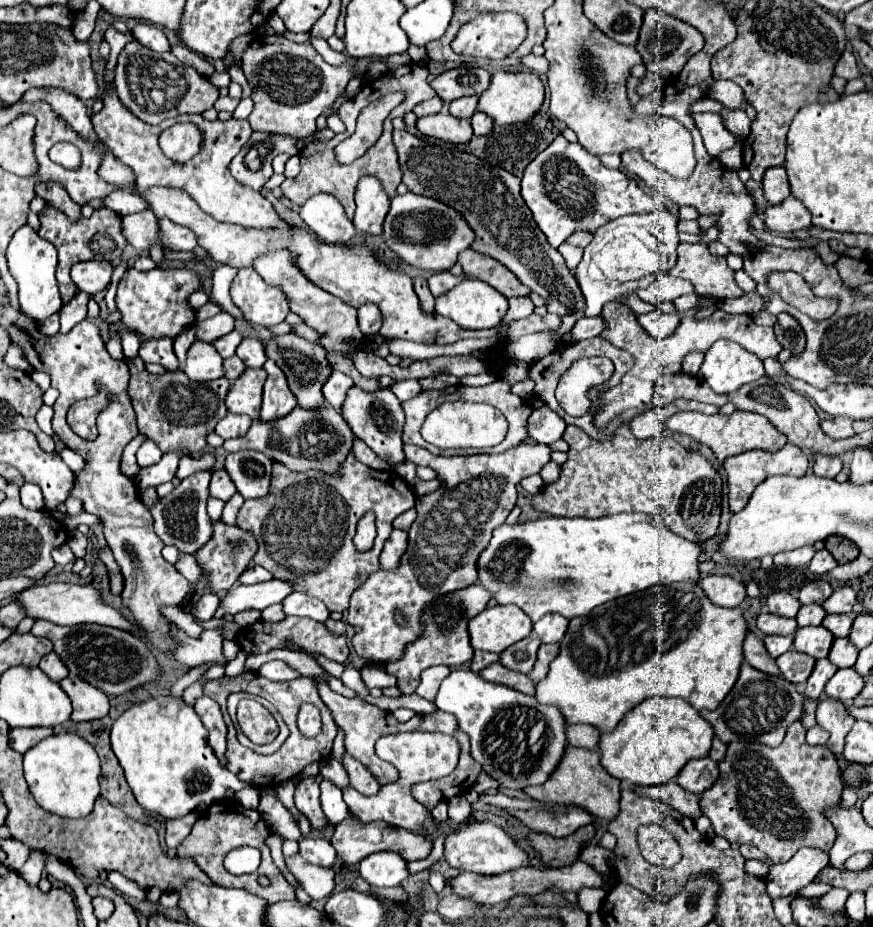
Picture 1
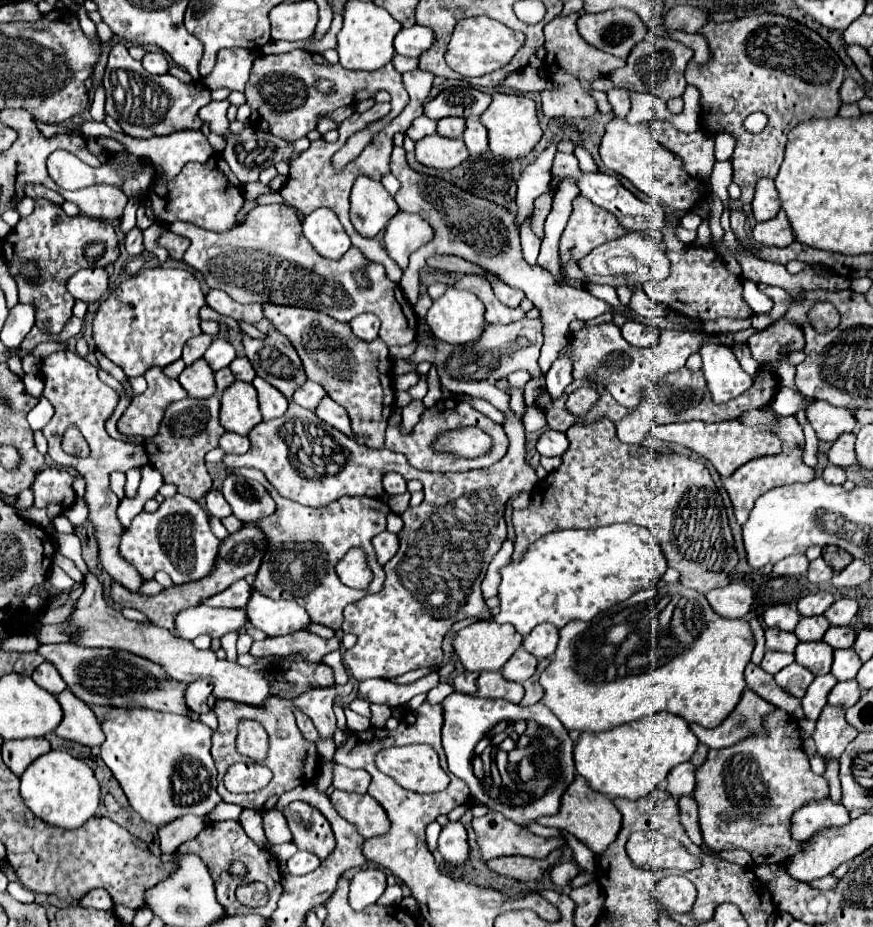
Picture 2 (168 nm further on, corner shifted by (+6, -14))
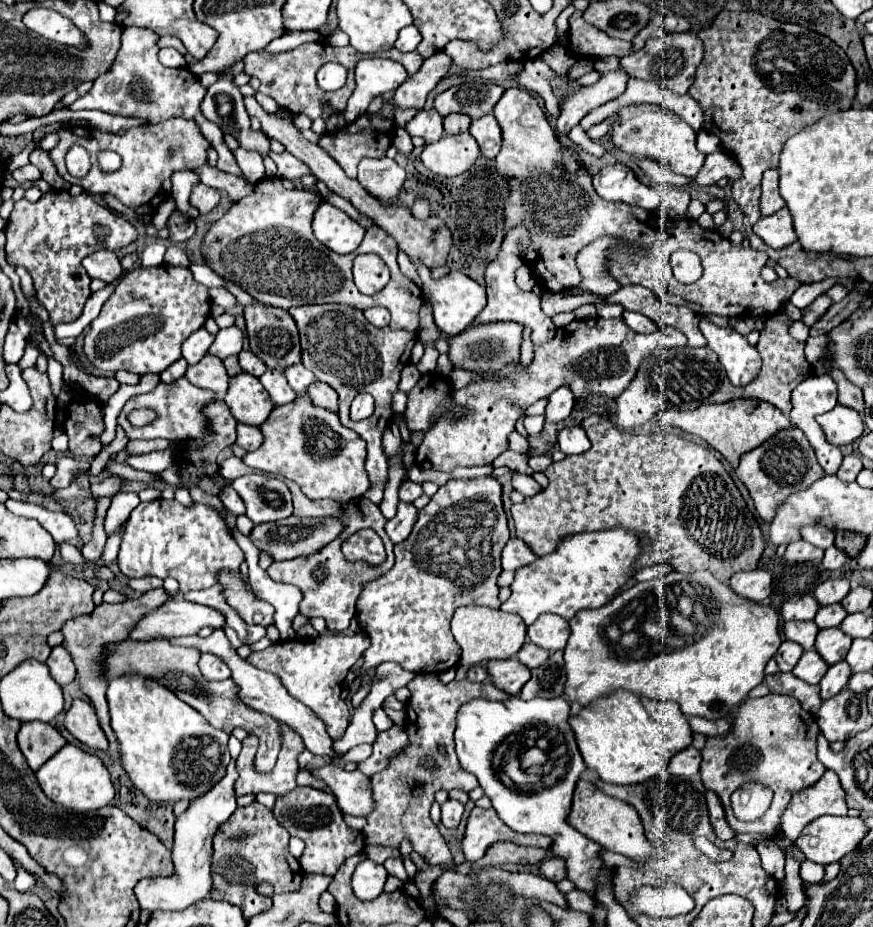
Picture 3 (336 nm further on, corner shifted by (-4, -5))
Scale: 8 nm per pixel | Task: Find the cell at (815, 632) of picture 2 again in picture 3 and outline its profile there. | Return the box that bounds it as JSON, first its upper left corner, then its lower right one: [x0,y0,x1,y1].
[814,604,846,628]

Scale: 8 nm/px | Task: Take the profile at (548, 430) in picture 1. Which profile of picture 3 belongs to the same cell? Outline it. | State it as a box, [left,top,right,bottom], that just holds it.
[558,426,590,454]

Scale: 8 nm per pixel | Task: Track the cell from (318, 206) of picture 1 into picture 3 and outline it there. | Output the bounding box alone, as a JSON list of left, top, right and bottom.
[312,200,366,254]

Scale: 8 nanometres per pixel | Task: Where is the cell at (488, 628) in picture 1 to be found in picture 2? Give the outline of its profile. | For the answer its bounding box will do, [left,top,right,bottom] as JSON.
[454,621,522,671]

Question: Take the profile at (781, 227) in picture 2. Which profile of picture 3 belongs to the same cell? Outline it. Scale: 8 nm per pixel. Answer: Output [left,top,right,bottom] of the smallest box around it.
[754,208,796,248]

